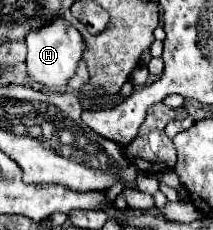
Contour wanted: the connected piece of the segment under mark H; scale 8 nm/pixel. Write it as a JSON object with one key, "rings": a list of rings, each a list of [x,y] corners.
{"rings":[[[56,20],[50,26],[30,32],[26,36],[26,46],[28,46],[28,56],[26,56],[28,76],[38,84],[42,84],[48,92],[56,92],[56,94],[68,92],[68,80],[76,74],[76,68],[84,54],[82,34],[70,22]]]}

